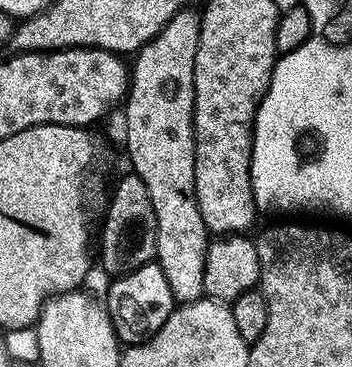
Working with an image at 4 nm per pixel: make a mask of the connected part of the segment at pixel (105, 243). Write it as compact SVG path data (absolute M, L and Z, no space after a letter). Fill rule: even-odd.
M125 173L125 178L120 178L116 182L116 187L112 190L112 199L108 202L108 211L104 214L104 227L100 230L100 254L98 250L98 262L104 265L104 270L111 276L128 274L132 270L142 268L147 262L153 261L156 257L156 245L158 236L156 235L156 217L154 208L150 204L150 192L146 192L146 184L137 174Z

